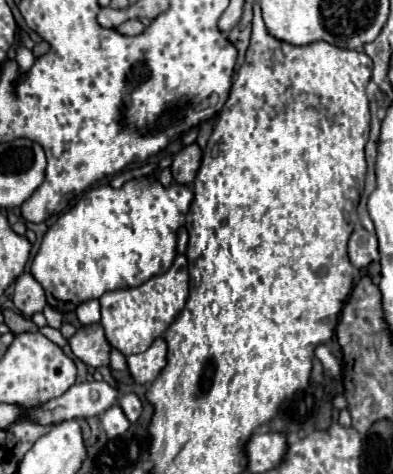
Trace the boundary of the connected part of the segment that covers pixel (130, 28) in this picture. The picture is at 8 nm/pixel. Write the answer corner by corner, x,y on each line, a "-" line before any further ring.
128,19
120,27
116,27
116,31
122,33
122,35
138,35
138,33
144,31
144,25
138,19

